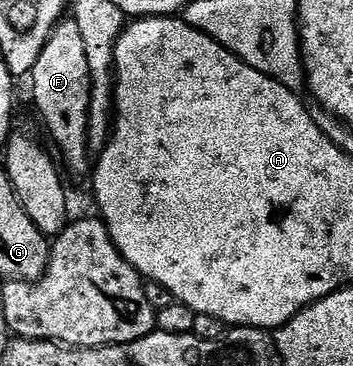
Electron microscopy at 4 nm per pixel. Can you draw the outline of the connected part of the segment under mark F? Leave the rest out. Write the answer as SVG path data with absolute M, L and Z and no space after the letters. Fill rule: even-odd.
M71 16L58 22L51 32L43 52L39 52L39 60L35 60L35 68L31 75L33 81L33 102L45 121L45 128L49 132L49 138L57 145L56 153L61 153L60 161L65 161L64 169L73 174L88 175L91 170L91 155L88 148L88 109L91 105L91 76L88 75L86 48L79 33L76 20Z

